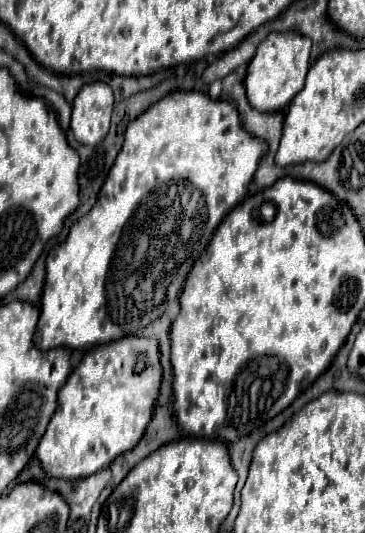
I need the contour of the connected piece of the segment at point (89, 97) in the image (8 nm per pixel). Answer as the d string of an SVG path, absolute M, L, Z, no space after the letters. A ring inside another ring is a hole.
M92 82L80 88L72 102L72 132L80 144L96 146L110 128L114 96L104 82Z

